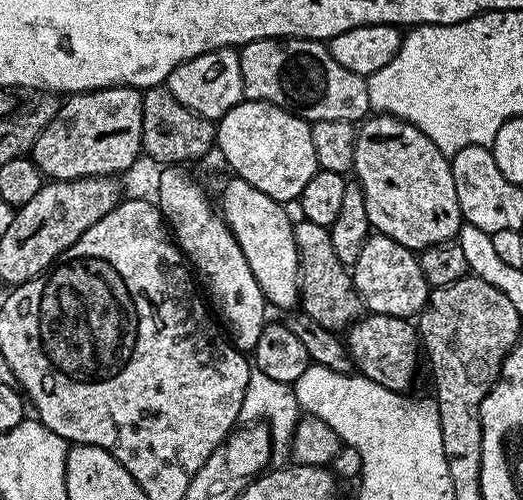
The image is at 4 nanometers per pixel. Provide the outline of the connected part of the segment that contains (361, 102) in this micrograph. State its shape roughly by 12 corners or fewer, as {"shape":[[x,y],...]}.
{"shape":[[318,40],[239,49],[244,99],[360,122],[368,81]]}

